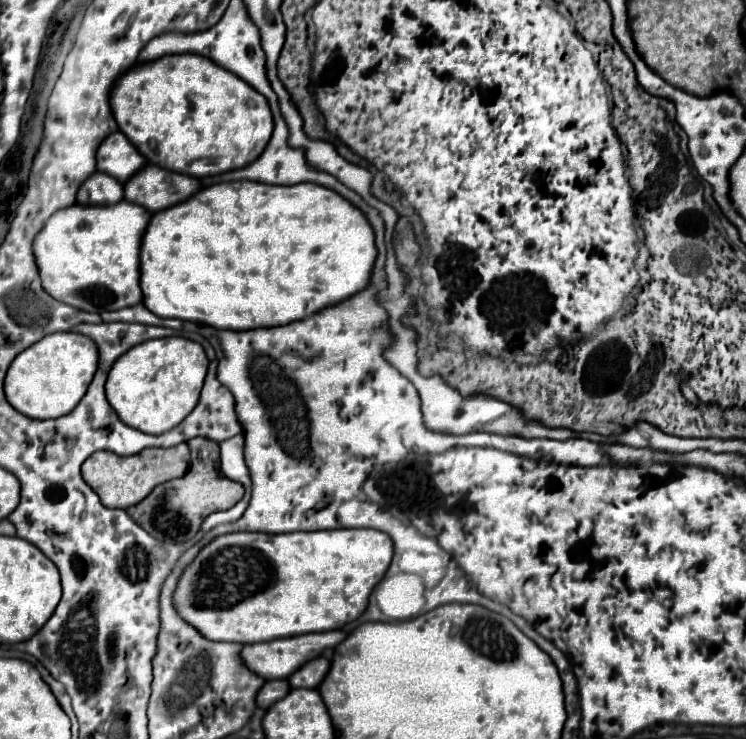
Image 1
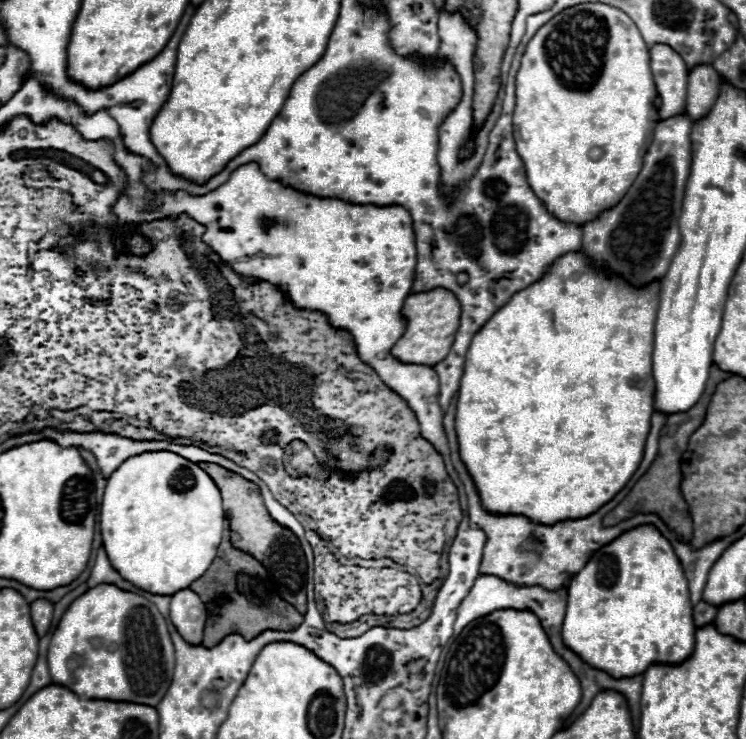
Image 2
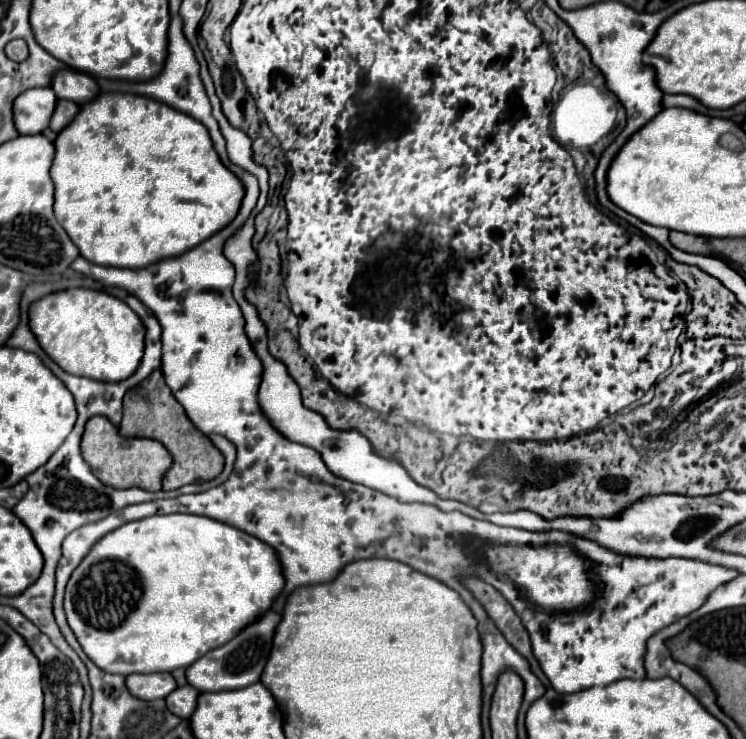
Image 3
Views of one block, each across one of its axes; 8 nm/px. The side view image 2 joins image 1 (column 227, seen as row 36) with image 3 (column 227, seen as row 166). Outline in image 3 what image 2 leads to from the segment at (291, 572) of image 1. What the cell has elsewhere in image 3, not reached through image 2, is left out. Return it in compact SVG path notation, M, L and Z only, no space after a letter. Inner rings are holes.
M156 514L150 518L142 518L136 522L122 524L120 528L108 532L102 540L98 540L98 544L94 544L94 548L78 564L78 568L72 572L72 576L66 584L64 612L66 612L66 622L72 628L76 640L80 642L86 656L104 672L122 674L122 676L128 676L134 672L142 672L142 674L172 672L176 668L188 668L192 662L202 658L206 652L210 652L210 650L226 644L228 640L232 640L242 628L246 628L248 624L258 620L266 610L270 610L272 600L280 594L282 588L284 588L284 576L282 576L280 562L276 558L276 552L274 552L274 548L270 548L262 540L258 540L258 538L254 538L254 536L250 536L250 534L246 534L234 526L228 526L224 522L218 522L218 520L212 520L206 516L196 516L196 514L158 516Z

